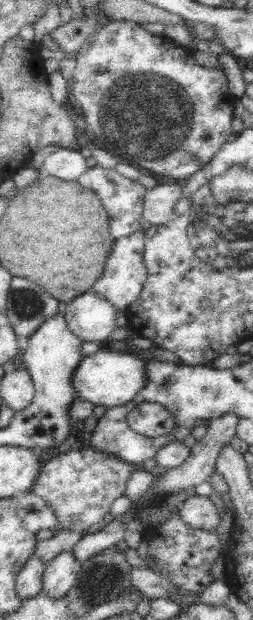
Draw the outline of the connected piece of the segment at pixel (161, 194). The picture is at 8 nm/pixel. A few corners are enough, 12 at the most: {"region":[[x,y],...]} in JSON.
{"region":[[179,181],[147,188],[145,221],[164,227],[182,198]]}

